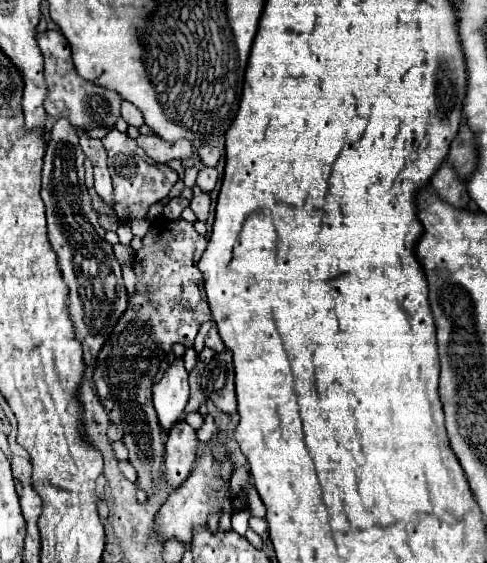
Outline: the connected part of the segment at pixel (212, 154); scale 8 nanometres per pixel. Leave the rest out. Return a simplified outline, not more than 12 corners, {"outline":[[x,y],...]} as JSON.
{"outline":[[201,146],[197,150],[205,166],[217,166],[219,148]]}

